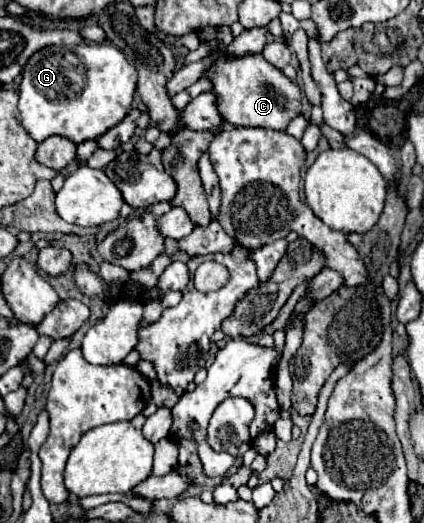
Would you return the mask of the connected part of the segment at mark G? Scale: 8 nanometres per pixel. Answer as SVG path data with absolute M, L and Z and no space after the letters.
M108 41L74 45L74 47L44 47L42 51L34 53L28 59L22 71L22 81L18 91L20 123L36 141L44 141L52 135L66 137L76 145L94 139L98 135L104 135L110 127L118 125L128 115L136 91L136 77L138 77L136 69L126 61L122 51Z

